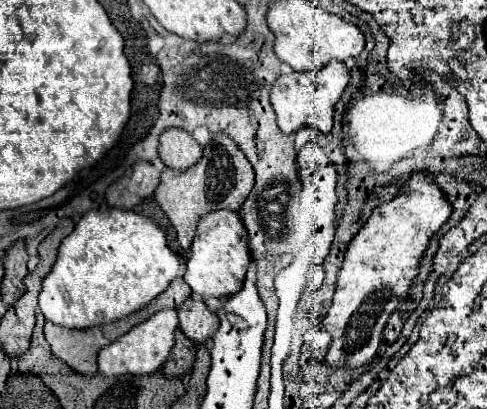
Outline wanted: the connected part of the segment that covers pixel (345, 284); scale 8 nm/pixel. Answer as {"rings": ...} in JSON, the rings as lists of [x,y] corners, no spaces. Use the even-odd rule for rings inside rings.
{"rings":[[[422,172],[412,174],[396,198],[372,212],[348,246],[338,274],[334,302],[324,318],[324,330],[332,336],[332,346],[326,356],[328,366],[360,368],[374,358],[382,344],[382,332],[390,314],[400,308],[400,298],[404,300],[408,296],[432,236],[448,222],[450,214],[452,206],[446,200],[446,194],[436,186],[430,174]]]}

